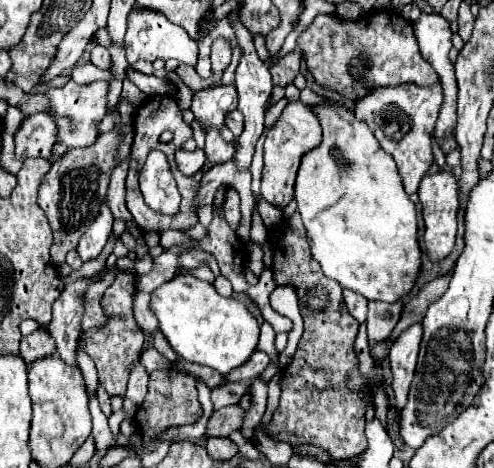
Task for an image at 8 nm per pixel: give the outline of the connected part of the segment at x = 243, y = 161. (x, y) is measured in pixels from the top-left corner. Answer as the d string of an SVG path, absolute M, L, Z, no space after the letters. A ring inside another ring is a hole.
M237 28L237 40L241 40L243 54L241 54L241 62L239 62L237 72L235 72L235 88L239 94L237 110L245 118L245 128L243 128L241 136L237 138L237 150L233 154L233 162L235 162L237 170L247 170L251 166L255 144L257 144L259 136L263 134L263 114L265 114L265 106L267 106L267 100L269 100L269 94L273 88L273 82L271 82L269 66L259 60L255 46L253 46L253 40L249 40L249 32L245 32L245 28Z

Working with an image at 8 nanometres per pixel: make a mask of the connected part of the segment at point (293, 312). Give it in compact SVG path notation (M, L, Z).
M280 285L271 293L271 306L274 310L277 310L279 314L287 316L291 322L293 322L293 330L289 332L289 342L285 346L283 352L279 352L279 368L285 368L295 350L297 350L297 344L301 340L301 334L303 334L303 318L301 318L301 310L299 302L297 302L297 293L291 285Z

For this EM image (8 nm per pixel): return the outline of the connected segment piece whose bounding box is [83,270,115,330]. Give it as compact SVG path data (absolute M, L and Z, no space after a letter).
M109 270L105 274L103 280L99 280L97 284L93 284L93 288L89 288L89 292L85 294L85 316L83 316L83 330L89 330L89 328L99 328L107 322L107 316L101 308L101 298L103 298L103 292L113 284L115 276L113 272Z

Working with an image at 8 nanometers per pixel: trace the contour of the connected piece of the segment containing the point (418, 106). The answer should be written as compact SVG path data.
M405 84L401 88L377 88L377 92L369 92L365 100L355 104L355 118L363 120L379 140L381 148L393 156L407 194L417 192L421 178L433 164L429 134L435 128L441 104L441 84L433 84L429 88L417 88L415 84Z

